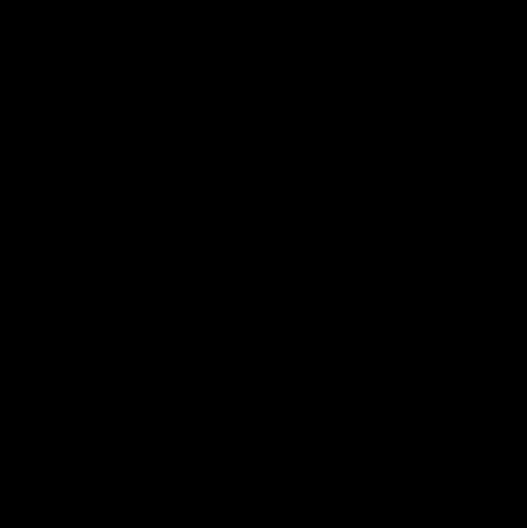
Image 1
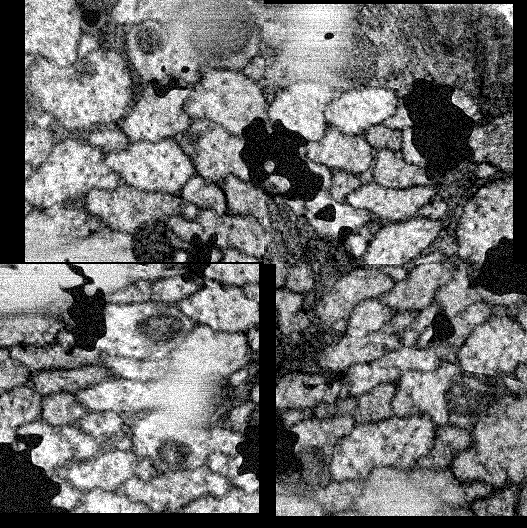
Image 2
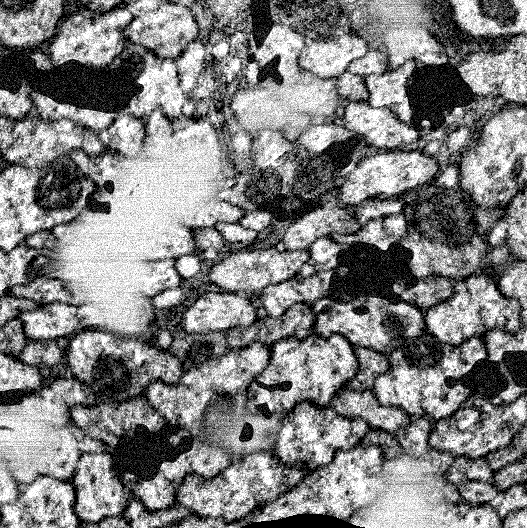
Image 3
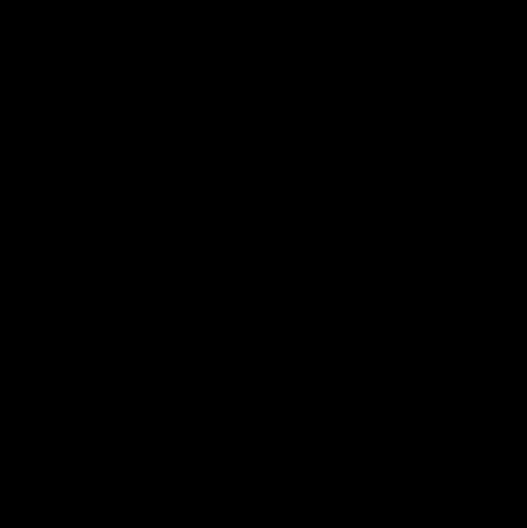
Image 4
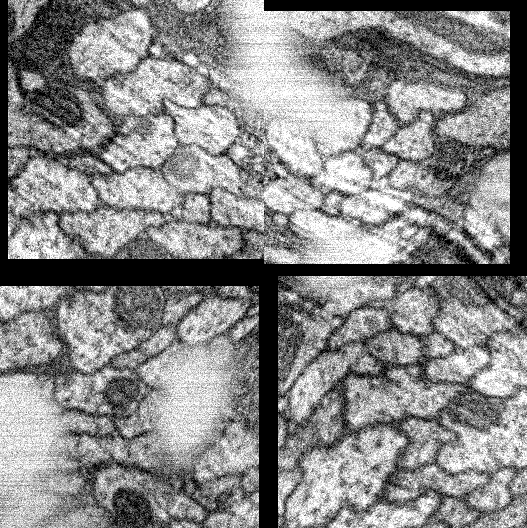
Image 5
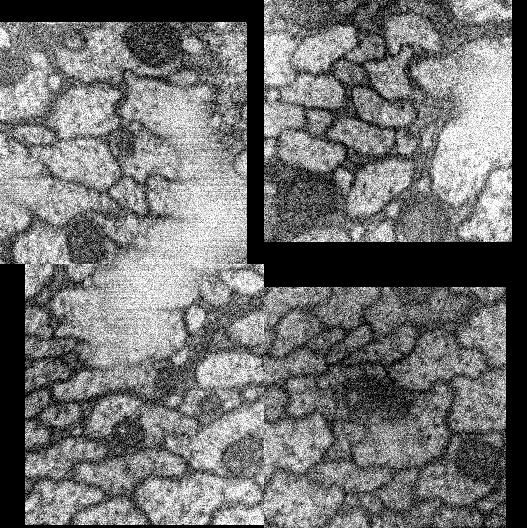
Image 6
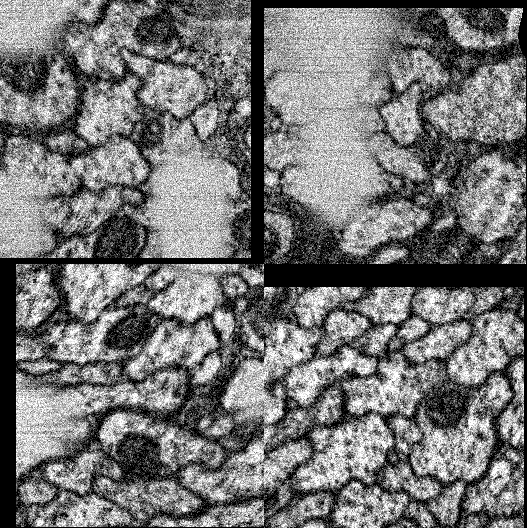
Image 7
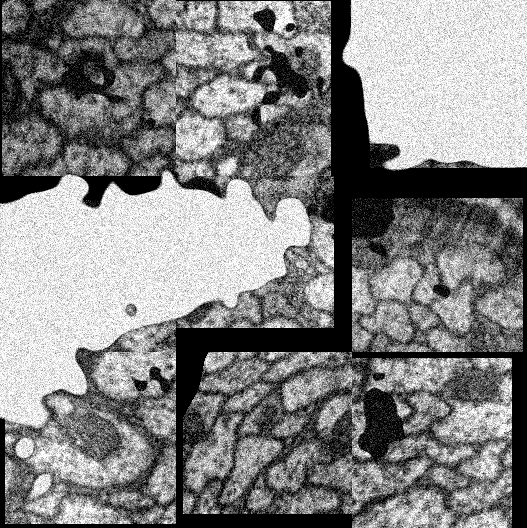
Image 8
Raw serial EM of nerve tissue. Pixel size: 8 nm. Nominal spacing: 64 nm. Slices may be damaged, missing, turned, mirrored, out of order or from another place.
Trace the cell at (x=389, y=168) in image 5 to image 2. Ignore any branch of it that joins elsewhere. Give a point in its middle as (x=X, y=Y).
(x=378, y=136)

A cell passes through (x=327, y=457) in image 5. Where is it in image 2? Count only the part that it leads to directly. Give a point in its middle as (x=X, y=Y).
(x=398, y=443)

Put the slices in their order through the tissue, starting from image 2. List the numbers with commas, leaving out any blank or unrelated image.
2, 6, 3, 7, 8, 5

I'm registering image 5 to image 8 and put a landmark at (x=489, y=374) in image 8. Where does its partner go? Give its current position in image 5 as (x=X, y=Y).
(x=496, y=400)

